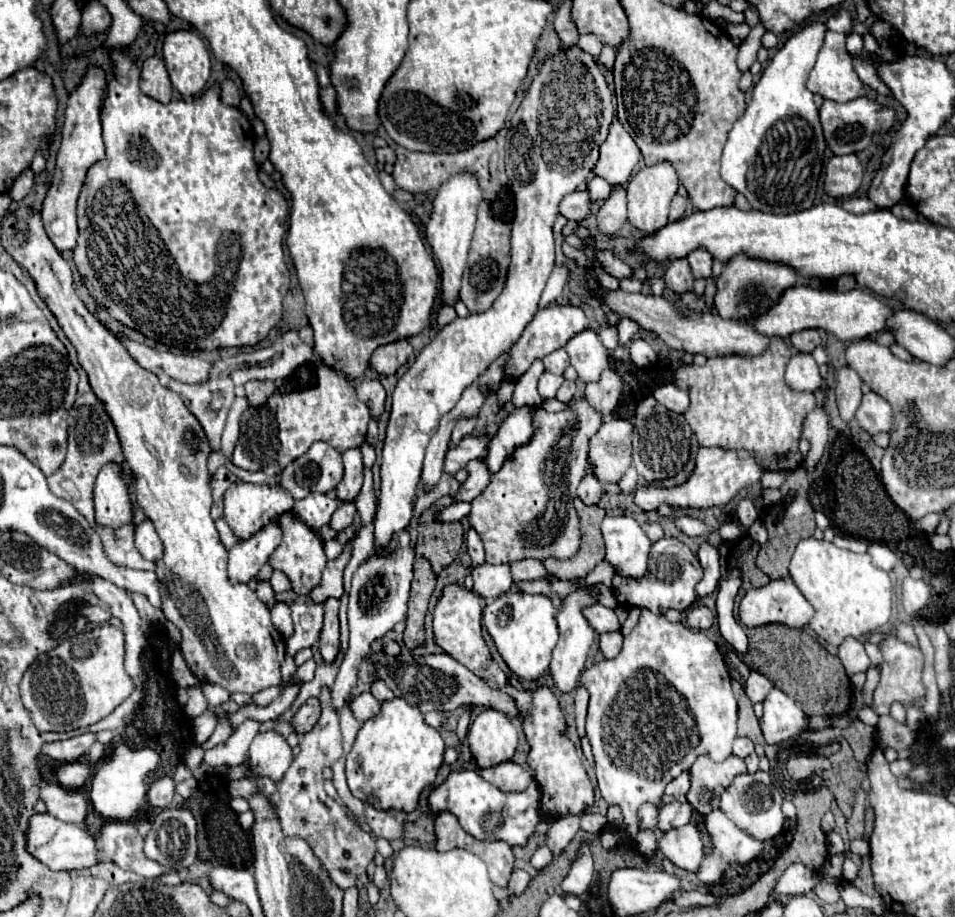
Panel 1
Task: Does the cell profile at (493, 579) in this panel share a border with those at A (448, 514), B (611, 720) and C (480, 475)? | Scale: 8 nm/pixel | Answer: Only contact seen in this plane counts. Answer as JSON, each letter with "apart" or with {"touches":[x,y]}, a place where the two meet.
{"A":"apart","B":"apart","C":"apart"}

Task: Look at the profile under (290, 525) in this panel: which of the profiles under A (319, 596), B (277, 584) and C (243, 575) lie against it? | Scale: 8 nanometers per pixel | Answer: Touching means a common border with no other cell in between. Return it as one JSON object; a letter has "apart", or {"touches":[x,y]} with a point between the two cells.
{"A":{"touches":[320,579]},"B":{"touches":[285,574]},"C":{"touches":[280,540]}}

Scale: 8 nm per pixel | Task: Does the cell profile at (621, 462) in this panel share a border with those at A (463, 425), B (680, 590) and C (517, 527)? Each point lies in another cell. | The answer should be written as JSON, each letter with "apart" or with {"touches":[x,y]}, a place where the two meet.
{"A":"apart","B":"apart","C":{"touches":[588,445]}}

